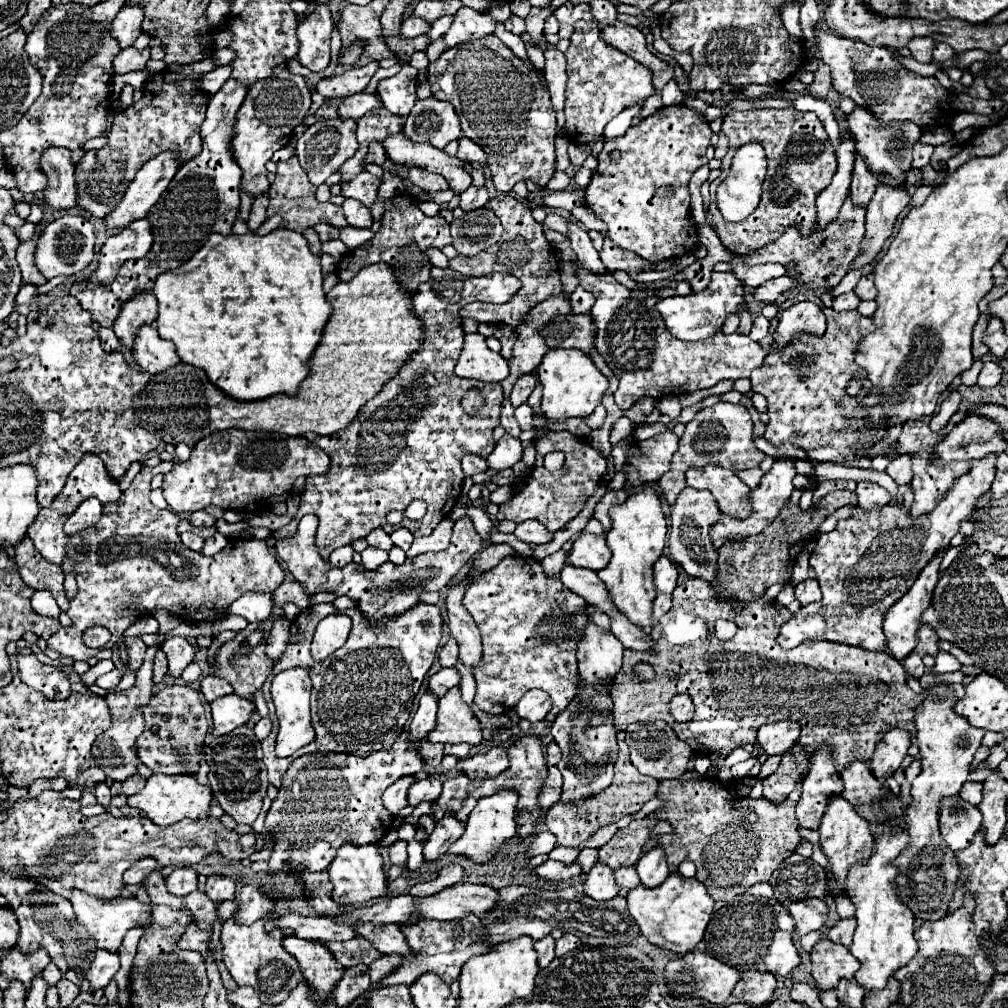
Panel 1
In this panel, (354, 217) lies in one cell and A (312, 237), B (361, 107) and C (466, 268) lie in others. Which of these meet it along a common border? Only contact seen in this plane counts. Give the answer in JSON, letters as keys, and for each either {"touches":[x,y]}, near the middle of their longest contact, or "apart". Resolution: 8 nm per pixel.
{"A":"apart","B":"apart","C":"apart"}

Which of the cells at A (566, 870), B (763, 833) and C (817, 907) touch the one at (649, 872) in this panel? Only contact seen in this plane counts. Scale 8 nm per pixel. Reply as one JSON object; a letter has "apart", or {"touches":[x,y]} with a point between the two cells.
{"A":"apart","B":{"touches":[665,856]},"C":"apart"}

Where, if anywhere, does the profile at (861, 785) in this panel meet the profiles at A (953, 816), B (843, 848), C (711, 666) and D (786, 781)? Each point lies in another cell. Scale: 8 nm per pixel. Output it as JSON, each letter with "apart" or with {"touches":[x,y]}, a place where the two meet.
{"A":"apart","B":{"touches":[848,800]},"C":{"touches":[852,761]},"D":"apart"}

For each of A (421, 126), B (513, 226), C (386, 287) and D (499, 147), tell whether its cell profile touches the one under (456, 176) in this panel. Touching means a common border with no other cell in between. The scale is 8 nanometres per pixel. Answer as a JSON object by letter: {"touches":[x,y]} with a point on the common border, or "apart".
{"A":{"touches":[421,142]},"B":"apart","C":"apart","D":"apart"}

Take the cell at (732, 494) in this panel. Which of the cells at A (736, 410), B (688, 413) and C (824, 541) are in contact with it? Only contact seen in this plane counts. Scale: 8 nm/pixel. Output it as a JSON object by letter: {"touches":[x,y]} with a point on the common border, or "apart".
{"A":{"touches":[705,465]},"B":"apart","C":"apart"}

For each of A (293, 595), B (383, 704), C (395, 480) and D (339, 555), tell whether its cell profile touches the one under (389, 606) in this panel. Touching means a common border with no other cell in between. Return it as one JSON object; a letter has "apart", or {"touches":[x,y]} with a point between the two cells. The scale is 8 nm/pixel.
{"A":{"touches":[302,587]},"B":{"touches":[384,618]},"C":{"touches":[314,534]},"D":{"touches":[337,565]}}

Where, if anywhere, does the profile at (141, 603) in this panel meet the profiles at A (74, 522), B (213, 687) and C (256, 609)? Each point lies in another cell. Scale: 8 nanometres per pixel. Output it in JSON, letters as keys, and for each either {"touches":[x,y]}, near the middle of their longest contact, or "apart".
{"A":{"touches":[92,526]},"B":"apart","C":{"touches":[246,593]}}

